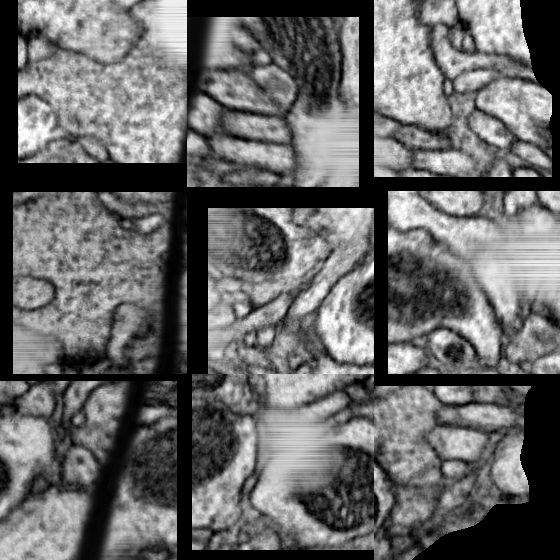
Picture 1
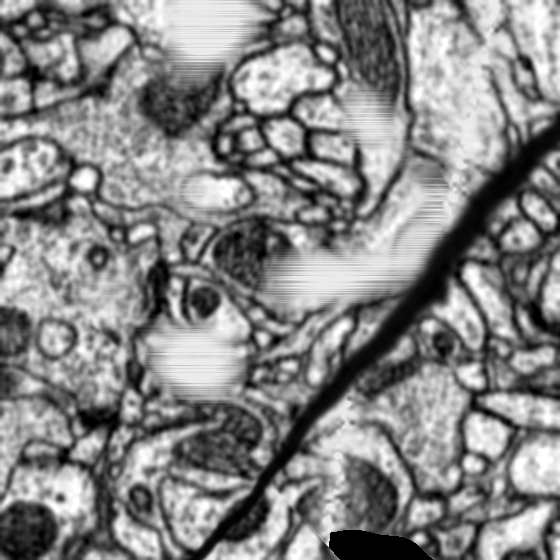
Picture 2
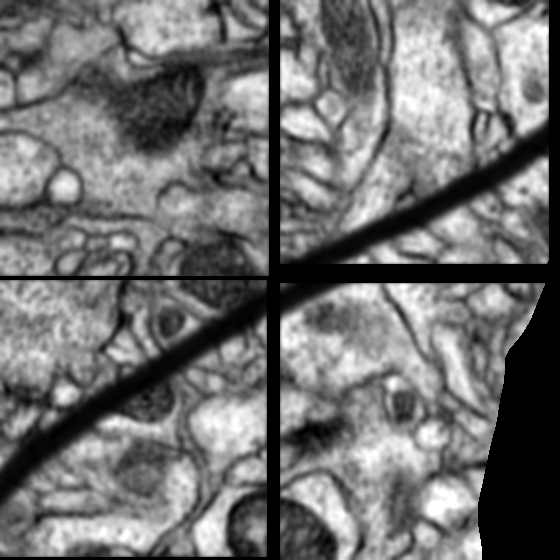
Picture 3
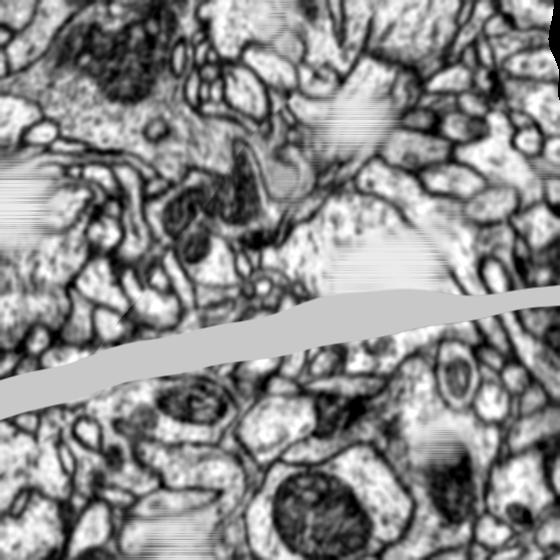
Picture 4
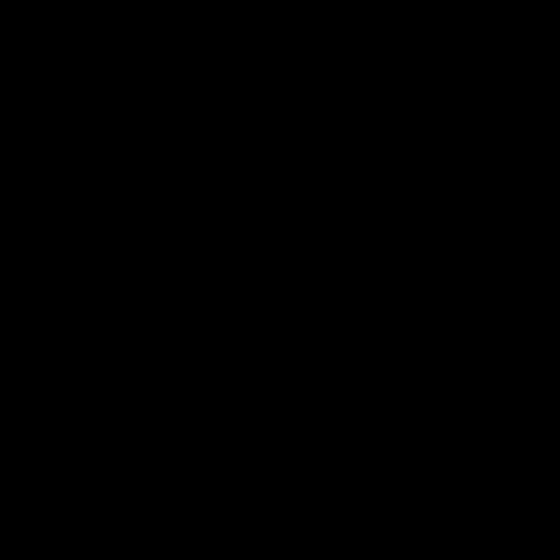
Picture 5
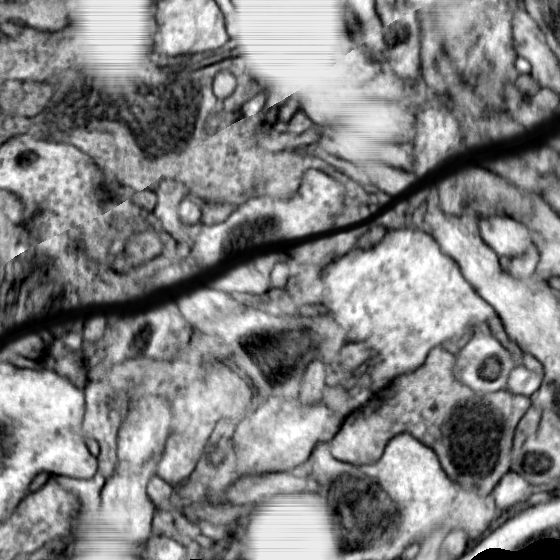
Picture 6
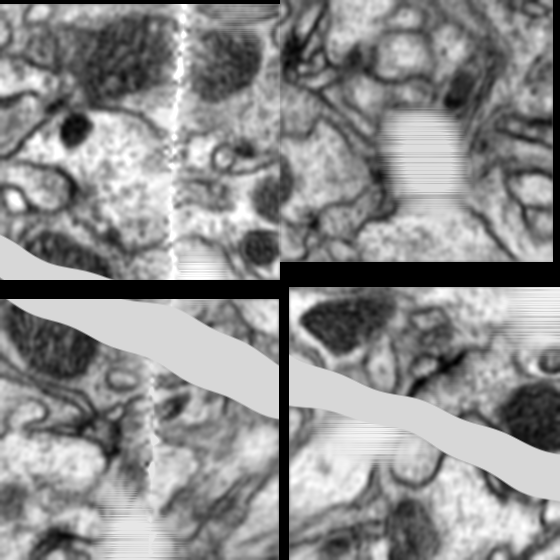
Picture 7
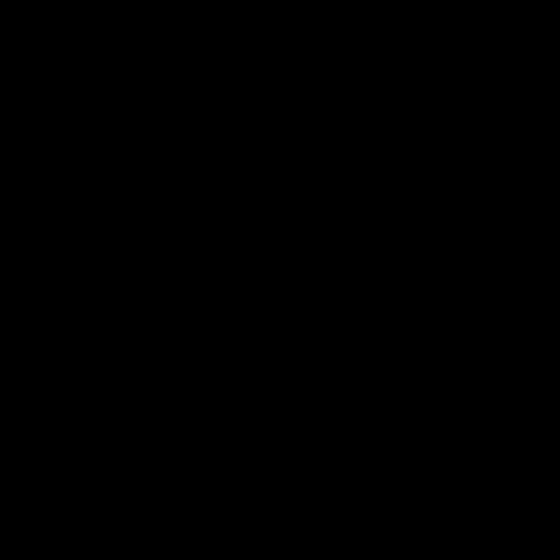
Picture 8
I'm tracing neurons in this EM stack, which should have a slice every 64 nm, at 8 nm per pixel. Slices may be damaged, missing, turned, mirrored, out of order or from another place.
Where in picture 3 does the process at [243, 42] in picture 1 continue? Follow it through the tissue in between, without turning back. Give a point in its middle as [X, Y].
[309, 56]

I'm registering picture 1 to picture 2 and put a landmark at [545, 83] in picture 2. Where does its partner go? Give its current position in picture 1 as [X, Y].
[483, 38]

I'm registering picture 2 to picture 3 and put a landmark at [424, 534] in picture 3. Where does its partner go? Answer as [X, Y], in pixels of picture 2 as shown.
[475, 468]

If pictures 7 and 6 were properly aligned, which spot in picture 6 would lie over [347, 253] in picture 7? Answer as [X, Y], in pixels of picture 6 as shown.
[319, 291]

